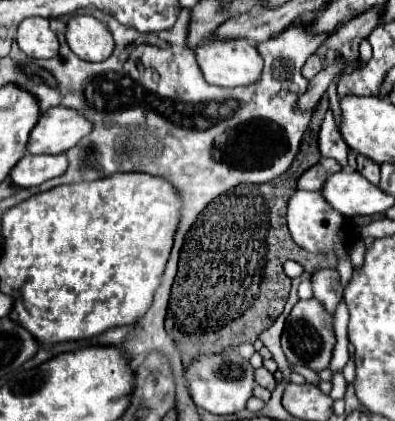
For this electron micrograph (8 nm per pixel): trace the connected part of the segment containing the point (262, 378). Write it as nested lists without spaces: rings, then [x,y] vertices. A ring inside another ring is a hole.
[[[260,367],[260,369],[256,369],[256,371],[254,371],[254,381],[256,381],[258,385],[266,387],[268,391],[274,391],[274,387],[276,387],[276,381],[274,381],[274,375],[272,375],[270,371],[266,371],[264,367]]]

